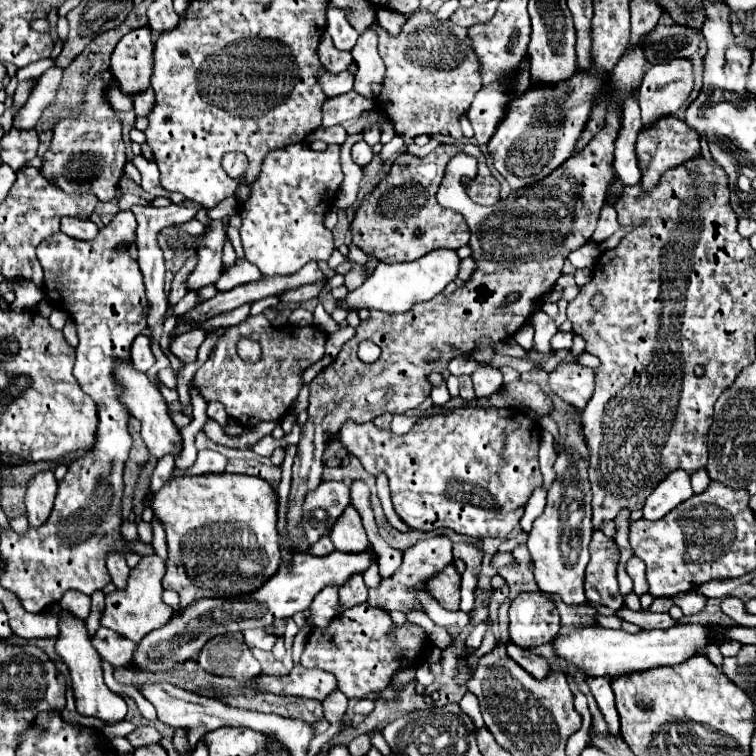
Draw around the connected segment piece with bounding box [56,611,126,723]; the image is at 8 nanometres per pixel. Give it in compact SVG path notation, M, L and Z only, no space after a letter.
M60 611L60 637L56 639L56 651L62 655L64 663L70 669L70 679L72 679L72 687L74 687L74 699L76 699L78 713L96 717L104 723L124 721L126 701L124 701L124 697L116 695L114 691L110 691L106 687L104 677L102 677L102 667L100 667L100 655L96 653L96 649L92 649L92 643L88 639L88 631L86 631L82 619L76 619L74 615Z

